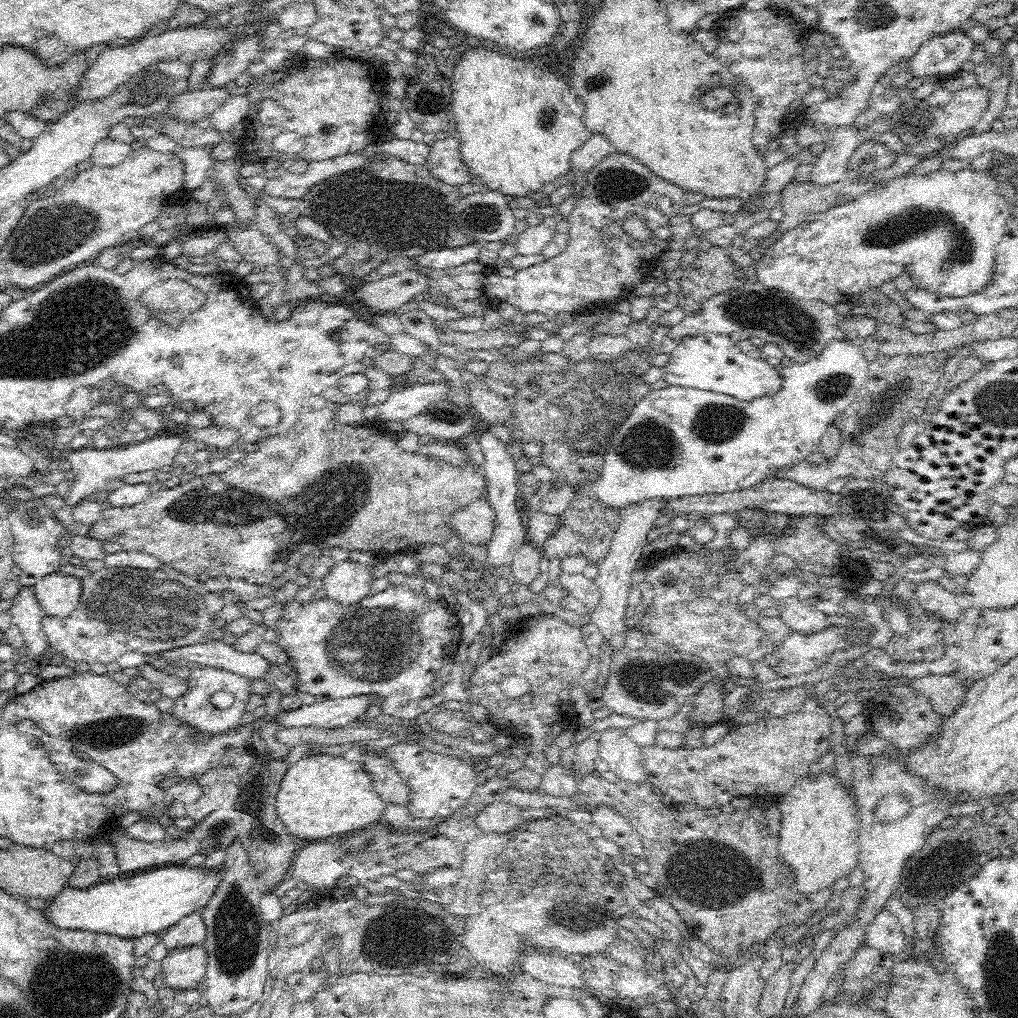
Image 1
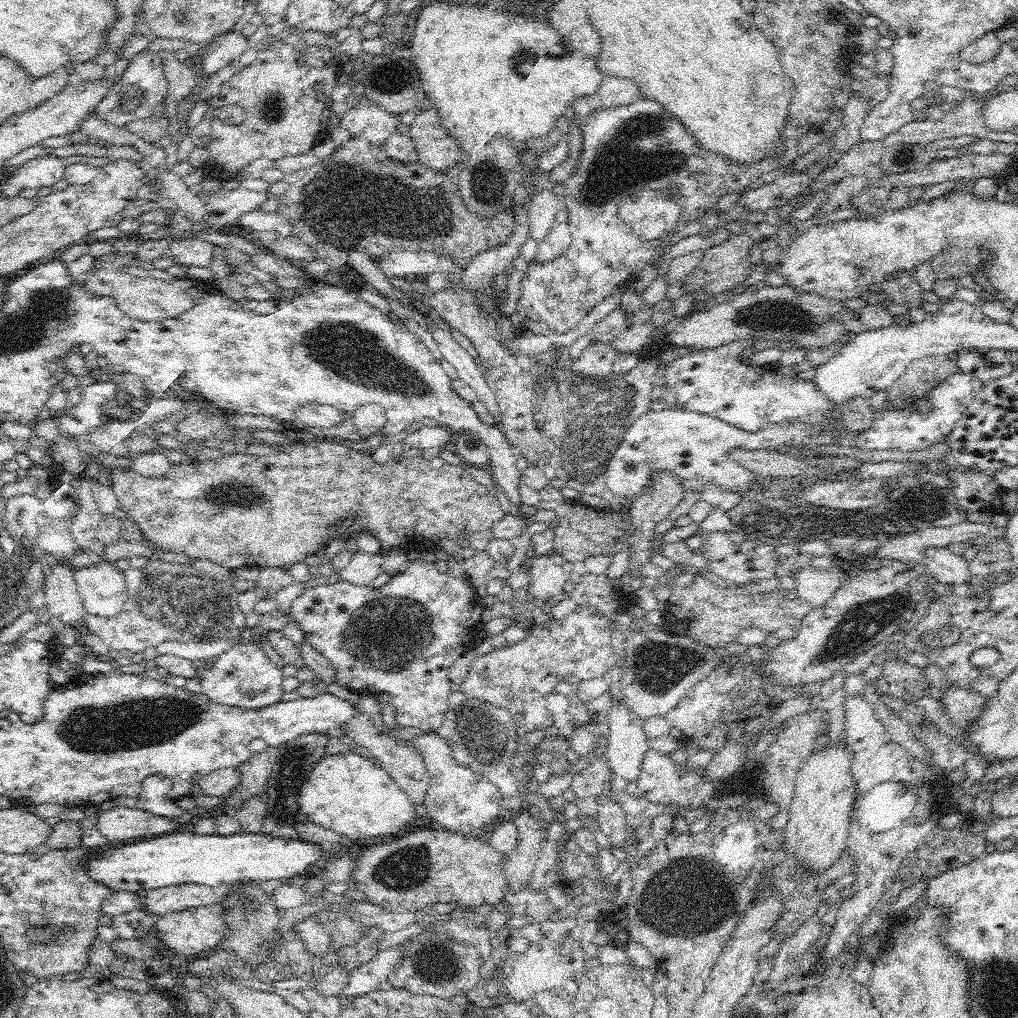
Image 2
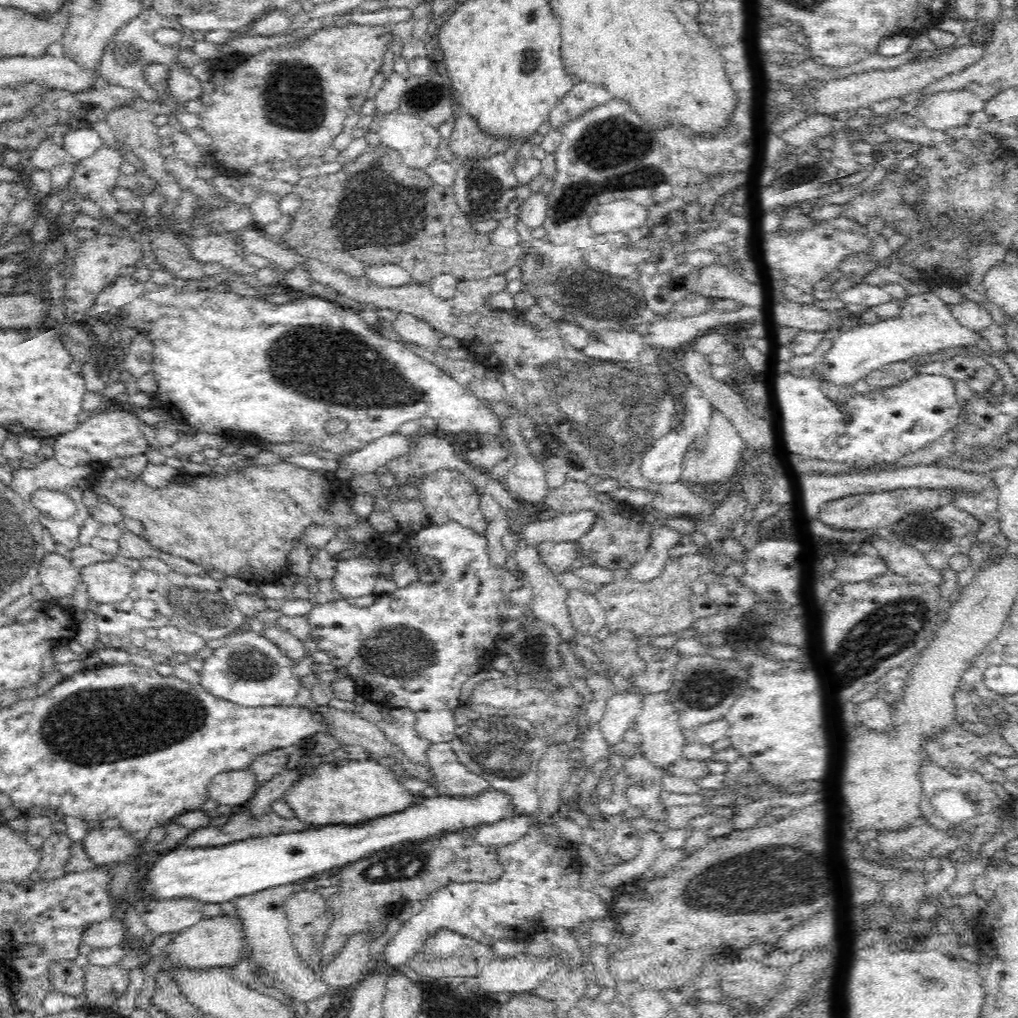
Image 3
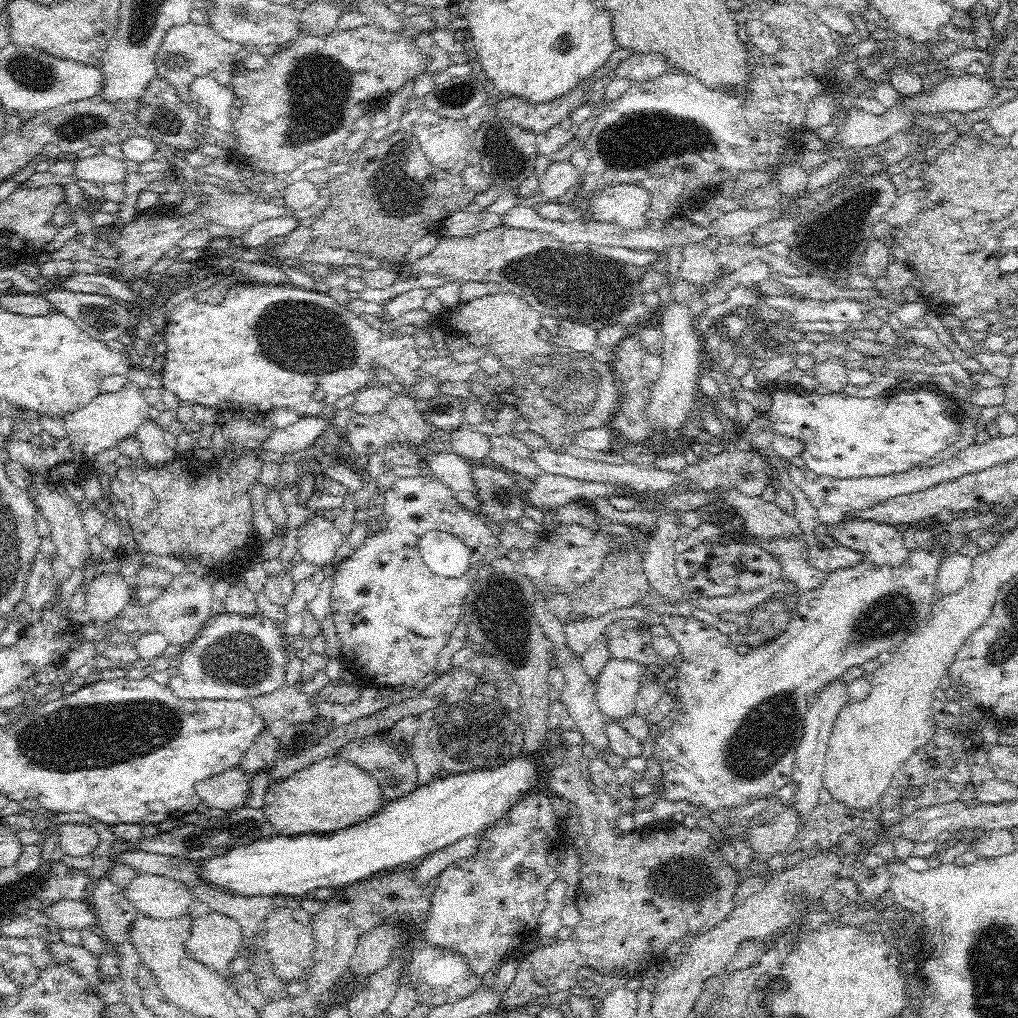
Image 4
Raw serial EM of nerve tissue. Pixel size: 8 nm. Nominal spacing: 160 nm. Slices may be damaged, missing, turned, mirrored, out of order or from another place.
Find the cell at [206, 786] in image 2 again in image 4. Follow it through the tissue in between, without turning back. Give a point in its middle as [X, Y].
[226, 791]

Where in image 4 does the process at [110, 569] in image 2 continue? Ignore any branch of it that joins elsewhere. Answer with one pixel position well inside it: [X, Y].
[107, 596]

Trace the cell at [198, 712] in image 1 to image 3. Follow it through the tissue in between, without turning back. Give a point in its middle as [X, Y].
[251, 673]

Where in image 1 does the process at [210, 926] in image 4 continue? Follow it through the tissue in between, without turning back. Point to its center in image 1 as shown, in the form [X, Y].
[183, 969]

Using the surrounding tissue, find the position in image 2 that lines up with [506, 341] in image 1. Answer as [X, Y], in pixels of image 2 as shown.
[520, 370]

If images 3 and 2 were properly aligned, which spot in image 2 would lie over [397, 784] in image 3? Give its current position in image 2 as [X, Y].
[386, 781]

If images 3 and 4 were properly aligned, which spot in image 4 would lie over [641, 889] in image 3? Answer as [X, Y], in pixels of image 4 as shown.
[610, 878]

